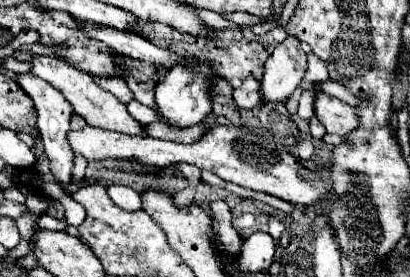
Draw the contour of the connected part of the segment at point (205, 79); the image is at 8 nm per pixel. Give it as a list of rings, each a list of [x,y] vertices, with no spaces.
[[[186,60],[188,64],[192,64],[196,70],[190,70],[190,68],[184,68],[184,66],[174,66],[158,84],[156,84],[156,92],[154,92],[154,100],[156,100],[156,114],[160,114],[164,118],[164,122],[168,126],[176,126],[176,128],[190,128],[194,124],[200,124],[210,108],[212,108],[212,100],[208,98],[208,90],[210,88],[210,80],[212,80],[212,68],[210,66],[204,66],[204,64],[198,64],[198,62],[190,62]]]

